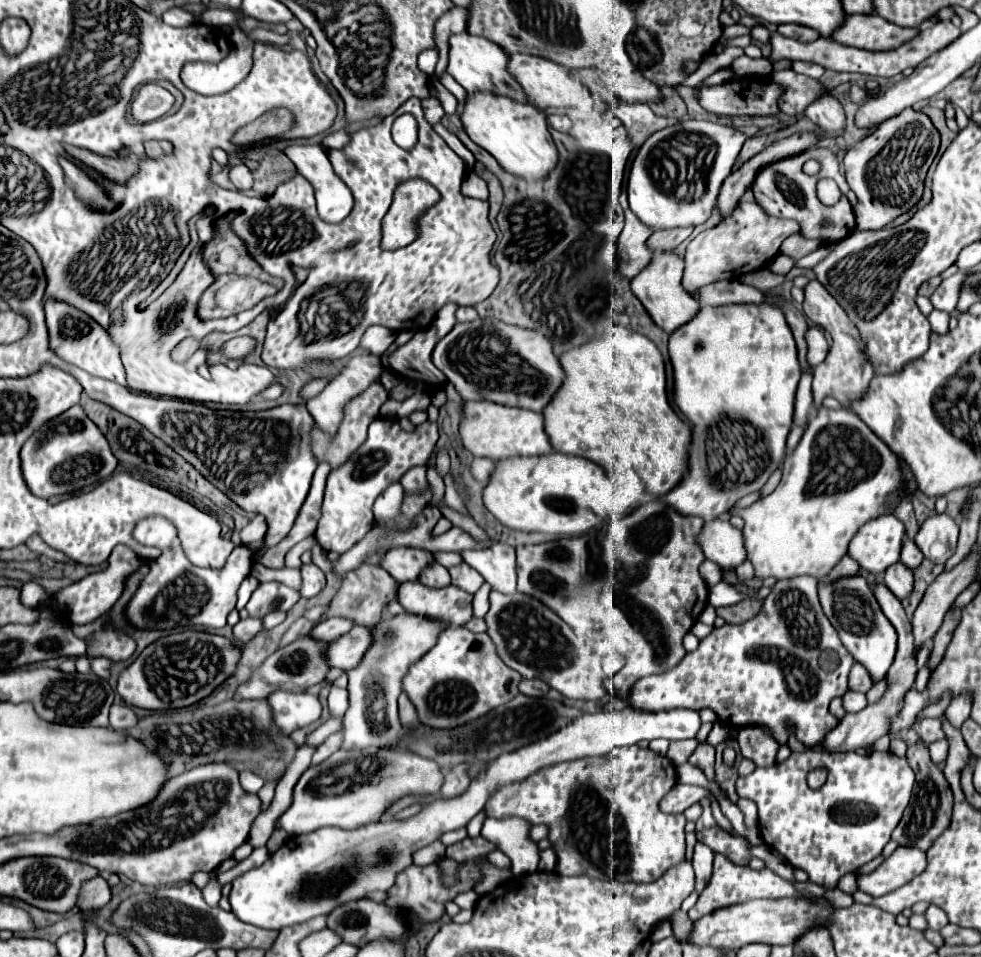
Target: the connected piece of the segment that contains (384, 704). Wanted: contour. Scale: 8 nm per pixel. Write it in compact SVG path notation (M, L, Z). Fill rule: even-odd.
M402 614L402 618L388 618L374 626L374 646L366 652L362 662L348 670L348 692L350 706L342 718L342 746L340 750L368 748L368 746L400 746L402 726L398 720L396 700L402 692L402 678L410 664L422 658L430 650L444 626L434 626L434 622L422 622L414 614Z

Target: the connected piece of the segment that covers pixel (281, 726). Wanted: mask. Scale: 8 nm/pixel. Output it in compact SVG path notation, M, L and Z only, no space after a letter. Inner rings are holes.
M276 690L266 698L270 712L272 712L272 722L280 730L280 734L292 734L296 728L308 726L310 722L320 718L322 706L318 696L310 692L286 692L286 690Z

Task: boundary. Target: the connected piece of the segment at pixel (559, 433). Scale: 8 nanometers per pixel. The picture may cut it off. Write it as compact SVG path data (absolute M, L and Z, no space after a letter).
M610 326L606 336L564 352L560 362L566 370L566 386L558 390L558 398L554 398L554 402L546 406L546 412L542 412L554 450L604 466L606 474L616 482L622 482L624 476L638 472L646 484L646 492L652 496L664 496L676 488L688 474L692 430L680 420L668 402L664 358L654 342L634 330Z

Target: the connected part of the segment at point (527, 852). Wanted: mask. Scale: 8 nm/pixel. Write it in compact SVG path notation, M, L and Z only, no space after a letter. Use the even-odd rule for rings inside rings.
M486 818L484 828L482 828L482 836L490 842L494 842L498 846L498 850L502 850L510 860L512 860L512 874L520 876L520 874L530 874L536 870L538 866L538 846L536 842L532 842L528 838L528 826L526 822L518 822L518 818Z

